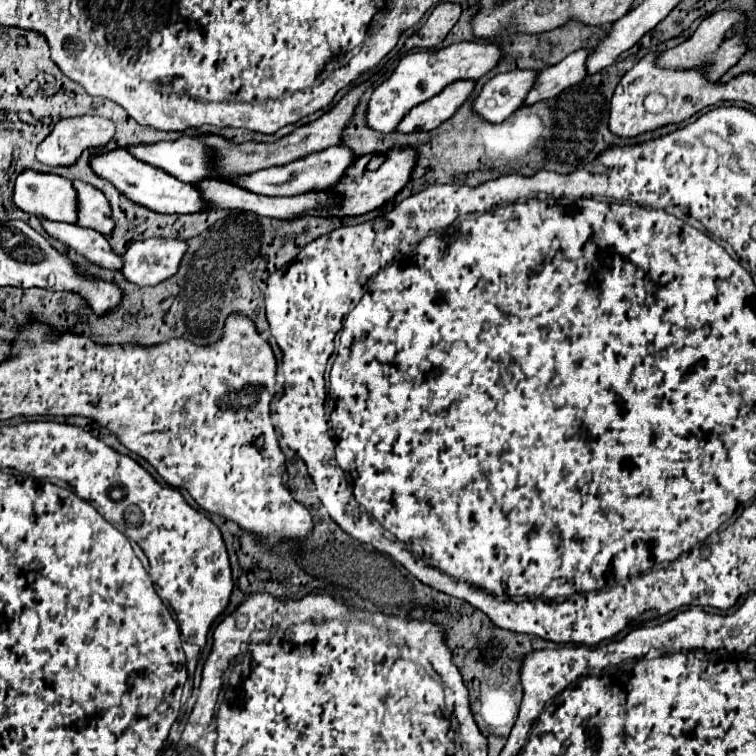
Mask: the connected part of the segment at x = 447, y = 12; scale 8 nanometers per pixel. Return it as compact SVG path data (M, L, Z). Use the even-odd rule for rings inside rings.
M450 2L438 4L428 16L428 20L408 38L408 50L438 46L452 30L452 26L458 22L460 12L462 12L460 4L450 4Z

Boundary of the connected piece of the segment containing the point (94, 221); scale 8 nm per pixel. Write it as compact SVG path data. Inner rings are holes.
M74 180L74 188L78 192L78 224L92 228L104 236L112 234L114 220L106 196L98 188L78 180Z

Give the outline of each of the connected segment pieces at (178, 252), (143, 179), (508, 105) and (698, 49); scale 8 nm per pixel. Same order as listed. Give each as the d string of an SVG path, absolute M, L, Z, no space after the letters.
M150 238L134 242L122 256L122 274L128 282L138 286L156 286L176 274L186 250L188 242L178 238Z
M118 148L118 150L112 150L112 152L104 154L104 156L92 158L92 170L98 176L102 176L108 182L112 182L132 202L136 202L140 206L146 206L146 208L150 208L154 212L162 212L162 214L192 214L192 212L202 212L202 210L210 208L210 204L204 202L202 194L198 192L198 188L194 184L184 184L184 182L176 180L168 172L134 158L124 148Z
M514 70L514 72L506 72L506 74L496 74L494 78L490 78L482 90L478 92L478 96L472 102L472 112L488 122L502 122L506 120L512 112L516 112L518 108L522 108L524 96L528 94L528 90L532 88L536 78L534 70Z
M720 10L720 12L704 18L702 24L698 26L698 30L686 42L678 44L672 50L662 52L656 60L656 66L670 68L670 70L702 70L708 80L718 80L746 52L746 46L742 46L744 28L746 28L746 18L742 12Z

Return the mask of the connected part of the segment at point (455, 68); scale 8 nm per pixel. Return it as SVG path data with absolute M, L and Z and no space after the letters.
M458 42L450 44L442 50L428 50L428 52L416 52L408 54L400 60L396 70L388 80L384 80L378 88L374 88L370 100L368 100L368 110L366 110L366 124L368 128L376 132L392 132L398 122L412 110L414 106L430 100L432 96L440 94L448 84L458 82L458 80L478 80L484 76L488 70L492 70L502 52L494 42Z

